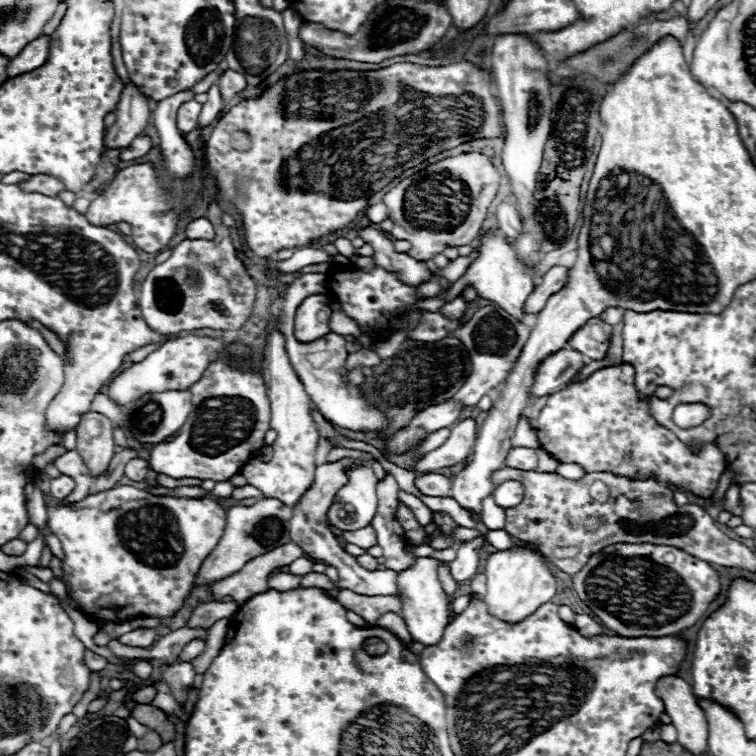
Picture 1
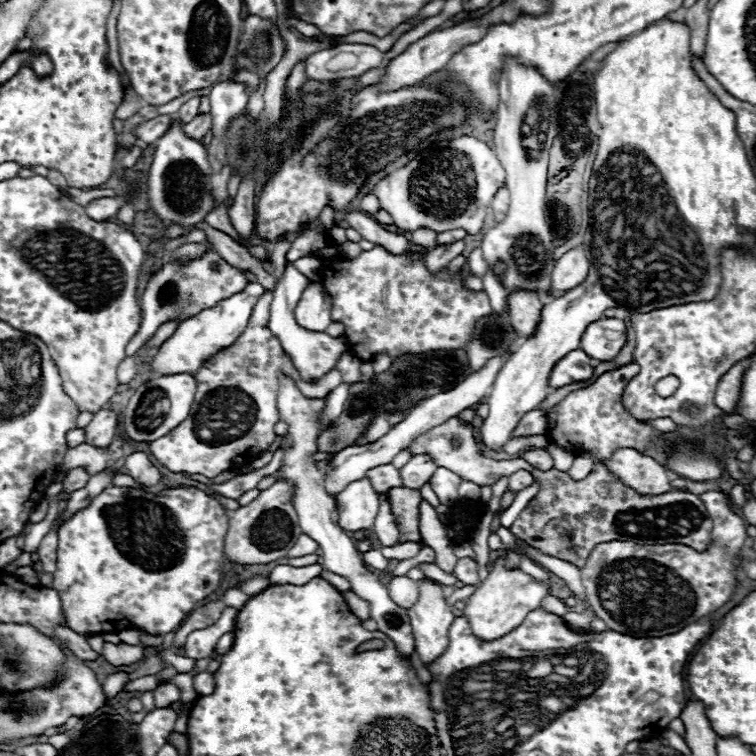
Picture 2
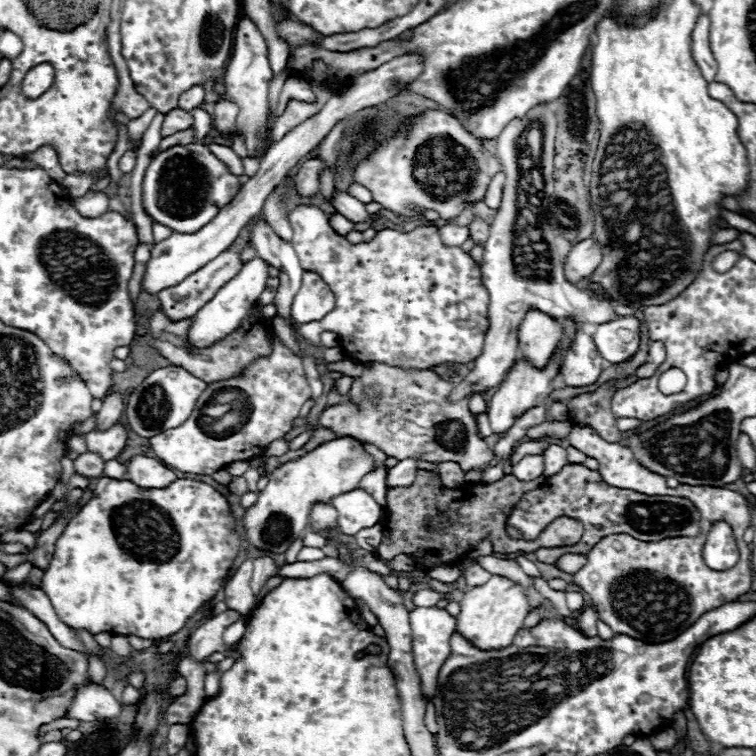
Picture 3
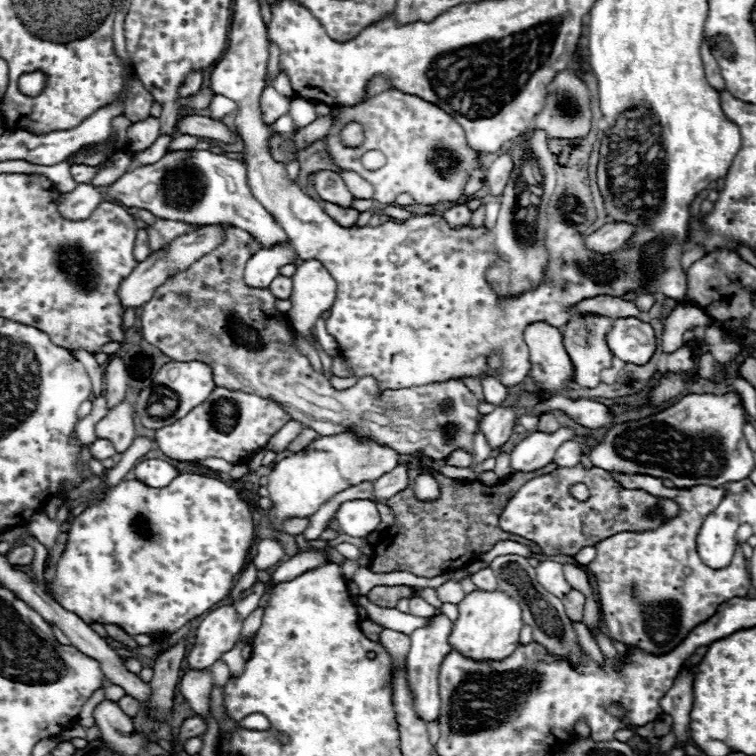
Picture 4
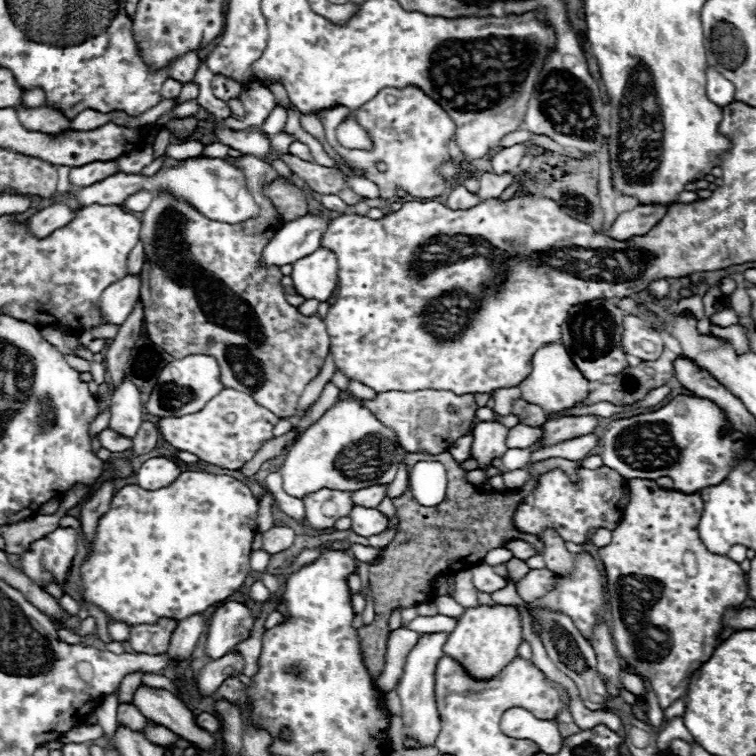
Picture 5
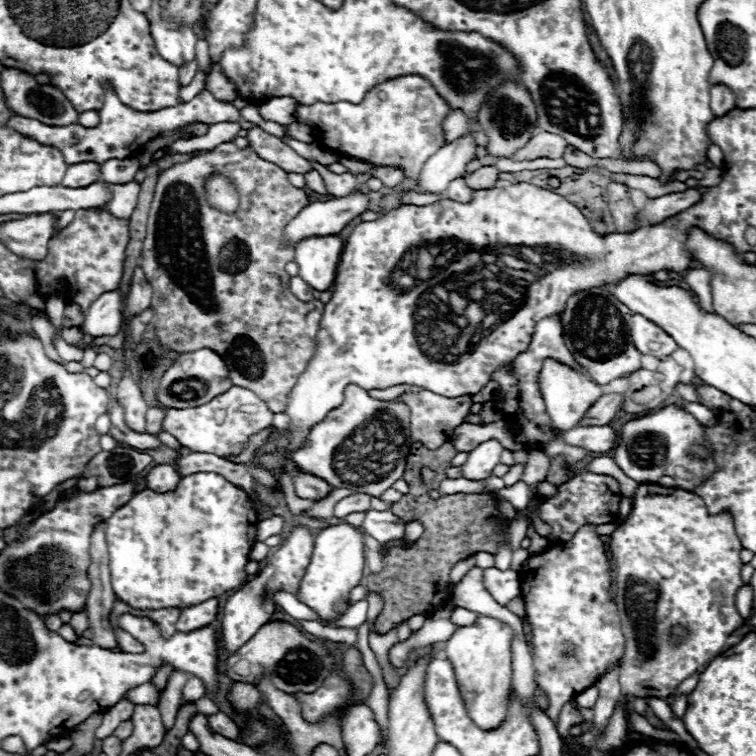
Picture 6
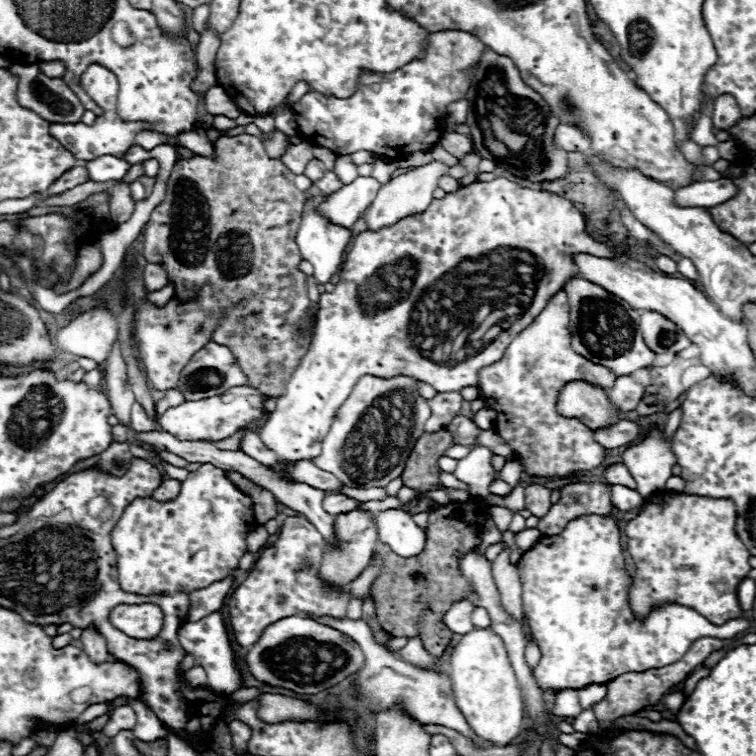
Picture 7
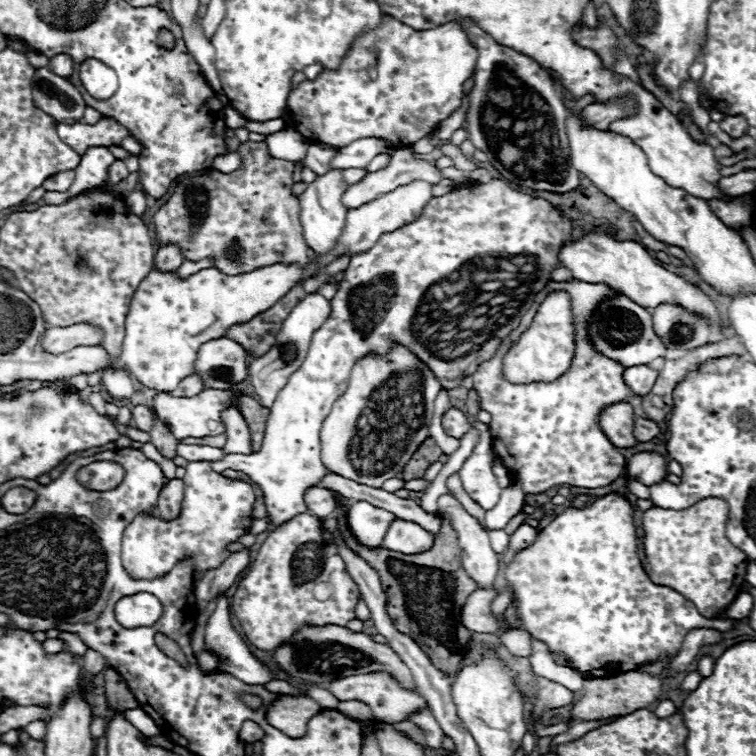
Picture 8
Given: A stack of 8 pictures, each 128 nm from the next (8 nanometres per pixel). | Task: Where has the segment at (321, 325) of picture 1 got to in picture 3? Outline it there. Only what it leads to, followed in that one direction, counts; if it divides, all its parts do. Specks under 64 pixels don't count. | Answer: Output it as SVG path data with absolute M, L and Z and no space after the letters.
M304 272L302 286L292 302L292 316L300 324L324 318L334 308L334 294L316 272Z

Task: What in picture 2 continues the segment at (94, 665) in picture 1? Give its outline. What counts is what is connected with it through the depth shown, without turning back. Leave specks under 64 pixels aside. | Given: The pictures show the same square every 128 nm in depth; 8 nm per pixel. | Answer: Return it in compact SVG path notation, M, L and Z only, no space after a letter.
M56 628L56 636L80 658L80 660L96 660L98 658L98 654L88 646L88 642L86 642L86 636L82 636L82 634L76 634L74 630L70 630L70 628Z

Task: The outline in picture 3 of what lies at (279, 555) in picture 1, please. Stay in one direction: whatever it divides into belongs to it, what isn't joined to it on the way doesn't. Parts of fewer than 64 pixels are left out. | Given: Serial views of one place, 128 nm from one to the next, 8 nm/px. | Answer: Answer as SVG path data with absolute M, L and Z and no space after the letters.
M304 532L302 534L302 544L310 546L310 548L322 548L322 546L326 546L326 538L322 538L316 532Z

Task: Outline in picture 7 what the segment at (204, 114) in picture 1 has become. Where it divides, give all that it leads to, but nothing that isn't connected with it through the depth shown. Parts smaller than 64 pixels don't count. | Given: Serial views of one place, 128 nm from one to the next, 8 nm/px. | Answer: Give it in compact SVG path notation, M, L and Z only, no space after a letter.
M102 156L102 158L86 162L86 168L90 172L90 180L106 182L106 180L122 180L126 172L130 170L130 164L122 158Z

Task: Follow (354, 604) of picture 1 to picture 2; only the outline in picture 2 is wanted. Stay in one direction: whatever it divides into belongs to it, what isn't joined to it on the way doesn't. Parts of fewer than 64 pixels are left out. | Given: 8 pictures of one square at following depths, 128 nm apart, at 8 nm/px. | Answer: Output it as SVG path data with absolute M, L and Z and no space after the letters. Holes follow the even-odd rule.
M396 576L390 586L388 586L388 596L402 608L410 608L416 598L418 598L418 590L416 590L416 582L406 578L406 576ZM342 592L342 596L344 596L344 600L346 600L346 604L350 606L350 610L360 618L360 620L366 620L368 618L368 614L370 614L370 602L366 602L366 600L362 600L358 594L354 594L354 592Z

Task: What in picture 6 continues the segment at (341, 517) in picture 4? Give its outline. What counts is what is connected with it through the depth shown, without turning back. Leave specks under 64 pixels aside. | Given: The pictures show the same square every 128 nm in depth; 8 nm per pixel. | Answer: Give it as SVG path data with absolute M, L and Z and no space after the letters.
M368 510L360 528L368 536L376 538L380 544L404 536L404 524L402 524L402 520L398 516L394 516L390 510L384 510L384 512L380 512L380 510Z

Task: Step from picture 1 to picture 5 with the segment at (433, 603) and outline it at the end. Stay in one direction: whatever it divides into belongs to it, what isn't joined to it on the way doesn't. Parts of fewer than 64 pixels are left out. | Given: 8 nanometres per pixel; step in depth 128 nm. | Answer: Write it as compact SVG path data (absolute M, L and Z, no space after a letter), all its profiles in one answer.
M434 632L434 634L422 634L416 642L416 646L410 650L404 666L404 674L398 680L396 692L402 700L402 722L404 722L404 734L412 734L418 738L420 746L434 744L438 732L440 732L440 716L436 708L436 698L434 698L434 672L438 660L444 656L444 642L448 634L446 632Z

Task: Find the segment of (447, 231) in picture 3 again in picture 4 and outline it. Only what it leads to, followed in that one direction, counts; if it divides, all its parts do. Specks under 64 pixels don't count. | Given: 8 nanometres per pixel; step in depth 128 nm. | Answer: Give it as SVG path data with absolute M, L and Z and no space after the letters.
M454 204L454 206L450 206L450 208L448 208L448 210L446 210L442 216L444 216L444 220L450 224L450 228L454 228L454 230L460 230L460 228L468 226L472 212L470 212L466 206Z

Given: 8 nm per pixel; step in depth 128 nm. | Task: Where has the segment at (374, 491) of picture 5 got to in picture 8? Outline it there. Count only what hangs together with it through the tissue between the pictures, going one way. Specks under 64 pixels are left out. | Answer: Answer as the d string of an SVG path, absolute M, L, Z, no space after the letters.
M310 488L306 494L304 494L304 502L308 506L308 510L320 518L326 518L330 514L334 514L338 510L338 498L334 492L326 490L326 488Z

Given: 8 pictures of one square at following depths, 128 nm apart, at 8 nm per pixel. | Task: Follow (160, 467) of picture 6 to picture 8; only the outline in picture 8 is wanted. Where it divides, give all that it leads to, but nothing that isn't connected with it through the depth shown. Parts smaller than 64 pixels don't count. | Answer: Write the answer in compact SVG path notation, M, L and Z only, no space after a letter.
M178 478L168 480L168 484L160 490L156 514L160 518L166 518L166 520L176 518L180 512L180 504L182 504L182 492L184 492L182 480L178 480Z

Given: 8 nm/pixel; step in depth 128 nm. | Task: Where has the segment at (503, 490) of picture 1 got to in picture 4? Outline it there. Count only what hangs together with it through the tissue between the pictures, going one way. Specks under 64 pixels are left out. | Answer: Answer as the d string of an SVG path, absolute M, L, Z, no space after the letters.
M560 428L554 434L532 432L510 452L510 466L514 472L532 472L552 462L554 452L566 440L572 440L574 430Z

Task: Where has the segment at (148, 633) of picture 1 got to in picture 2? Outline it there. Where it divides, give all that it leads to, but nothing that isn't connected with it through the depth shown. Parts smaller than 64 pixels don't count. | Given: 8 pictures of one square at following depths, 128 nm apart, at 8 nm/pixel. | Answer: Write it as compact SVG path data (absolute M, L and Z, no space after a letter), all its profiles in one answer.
M120 630L120 632L118 632L118 638L120 638L120 642L124 642L124 644L132 644L132 646L140 646L140 644L142 644L138 630Z

